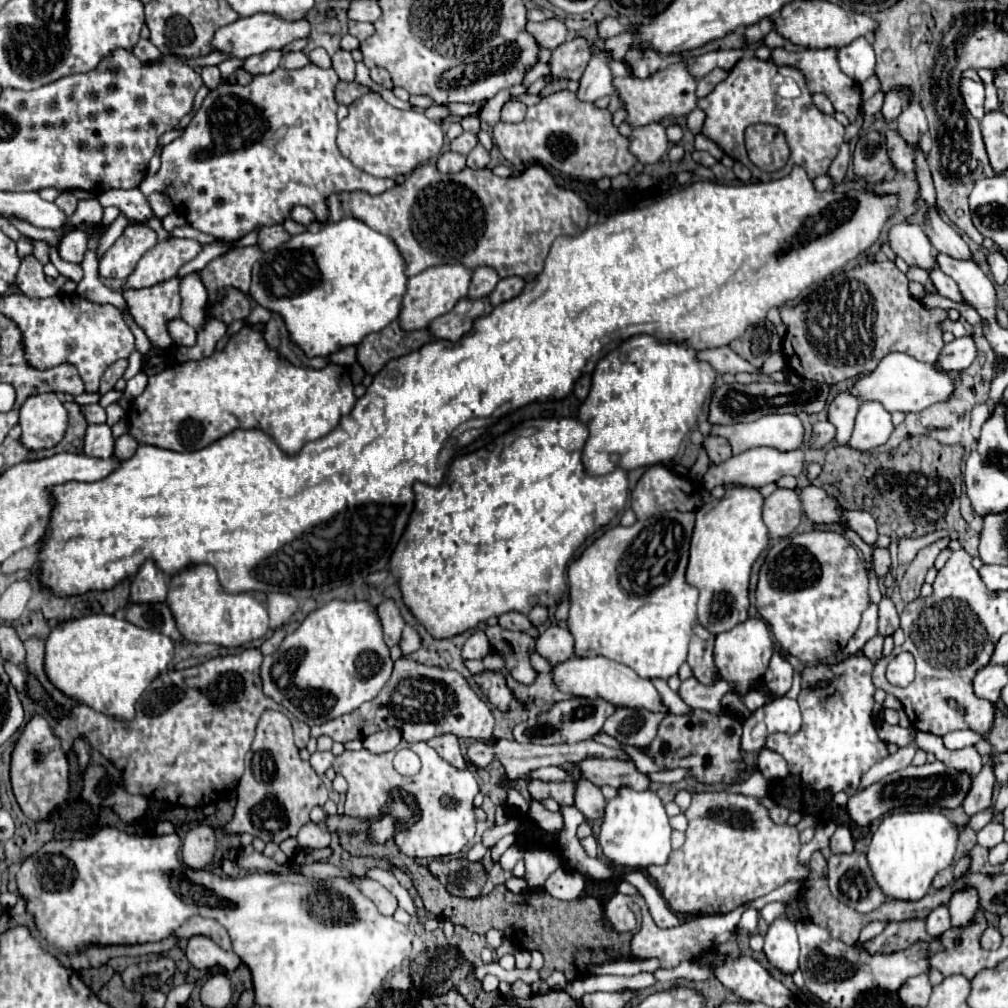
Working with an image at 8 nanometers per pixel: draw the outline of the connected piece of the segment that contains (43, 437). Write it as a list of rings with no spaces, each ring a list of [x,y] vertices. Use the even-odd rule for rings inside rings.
[[[55,393],[29,397],[19,413],[21,443],[31,451],[55,447],[67,429],[67,411]]]

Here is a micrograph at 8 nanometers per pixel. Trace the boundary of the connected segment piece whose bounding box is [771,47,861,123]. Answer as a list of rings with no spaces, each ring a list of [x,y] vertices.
[[[773,49],[771,51],[771,61],[775,65],[787,65],[787,67],[795,67],[803,73],[805,83],[809,93],[823,93],[831,99],[835,111],[845,113],[847,119],[853,123],[859,115],[859,107],[861,107],[861,89],[855,85],[855,81],[851,77],[847,77],[841,69],[839,69],[839,61],[837,61],[837,51],[835,49],[805,49],[799,53],[789,53],[785,49]]]

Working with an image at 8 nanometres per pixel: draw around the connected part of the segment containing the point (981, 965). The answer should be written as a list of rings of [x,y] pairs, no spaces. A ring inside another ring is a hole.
[[[969,925],[965,929],[949,929],[941,941],[945,945],[945,951],[937,953],[931,959],[931,967],[939,969],[943,975],[959,973],[967,979],[973,979],[979,971],[991,969],[1003,959],[999,951],[981,949],[975,925]],[[957,937],[961,937],[961,945],[955,943]]]

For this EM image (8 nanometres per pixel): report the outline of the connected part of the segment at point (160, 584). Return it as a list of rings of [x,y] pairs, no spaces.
[[[145,561],[139,573],[131,579],[131,601],[165,601],[167,597],[167,577],[153,563]]]

